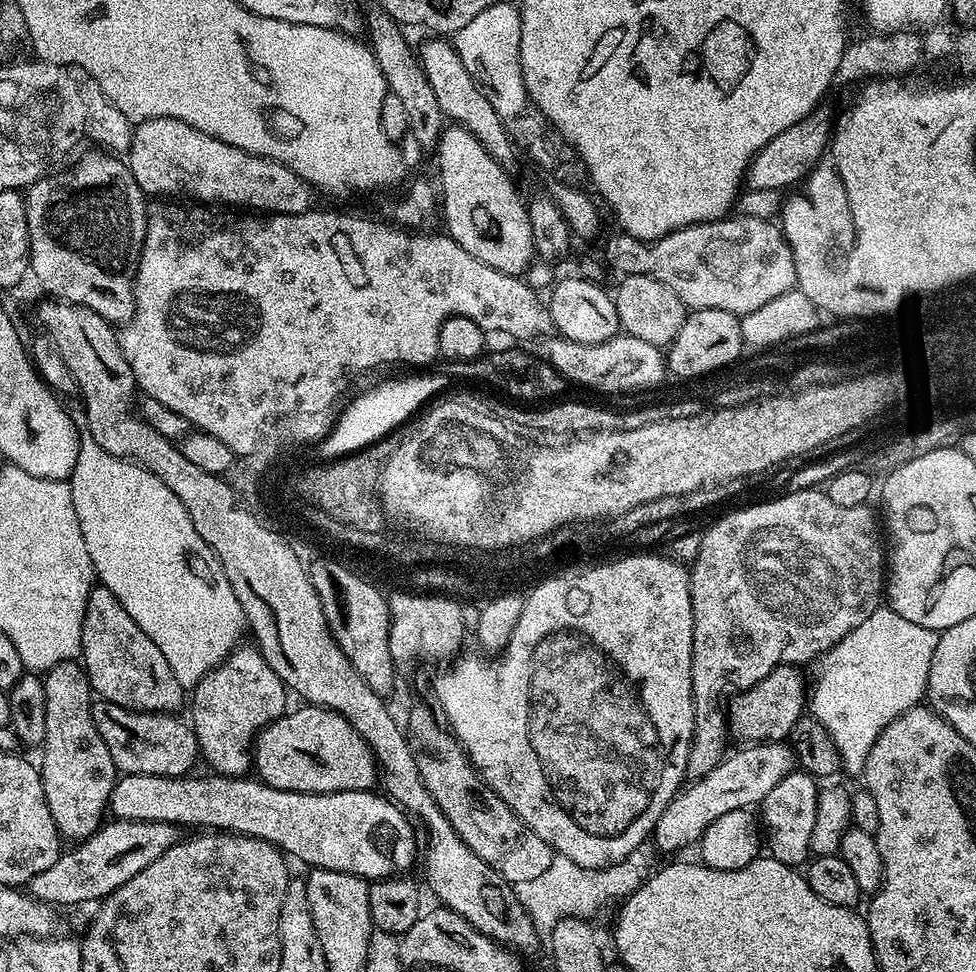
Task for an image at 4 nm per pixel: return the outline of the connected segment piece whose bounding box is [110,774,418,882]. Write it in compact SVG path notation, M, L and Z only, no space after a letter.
M192 774L176 777L121 775L112 791L111 815L117 820L153 820L170 822L177 826L194 824L200 830L221 830L226 834L257 836L259 840L275 844L289 857L297 856L307 866L342 870L355 876L363 876L369 882L385 879L393 873L407 873L407 868L415 860L417 863L416 832L408 825L409 813L383 795L375 796L375 791L291 792L271 788L256 778L207 775L200 776L197 780Z

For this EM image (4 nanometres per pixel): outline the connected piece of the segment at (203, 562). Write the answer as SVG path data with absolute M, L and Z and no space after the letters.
M92 436L81 437L78 462L70 483L74 514L78 514L95 579L120 597L130 618L134 618L144 633L160 646L178 682L185 686L196 685L201 676L215 668L232 651L239 641L236 639L240 636L240 624L242 628L240 603L232 595L232 587L224 579L224 571L216 555L208 543L192 531L192 523L182 502L169 492L166 485L144 468L136 467L132 461L106 454Z

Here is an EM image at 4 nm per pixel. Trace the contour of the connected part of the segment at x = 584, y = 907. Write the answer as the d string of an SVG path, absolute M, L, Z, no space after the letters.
M639 848L632 851L620 863L611 864L608 868L584 868L576 862L557 853L553 855L549 869L530 881L513 885L515 896L534 922L537 937L551 939L554 926L568 916L590 916L590 913L602 907L608 900L622 900L644 884L654 872L649 856Z

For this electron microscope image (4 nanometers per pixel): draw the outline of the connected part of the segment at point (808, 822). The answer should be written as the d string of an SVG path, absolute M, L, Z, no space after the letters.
M793 770L778 782L770 794L766 794L762 803L762 828L766 833L766 848L772 851L769 852L771 859L786 866L800 866L800 863L803 865L809 859L812 852L811 835L814 834L816 822L816 785L817 781L808 772Z

